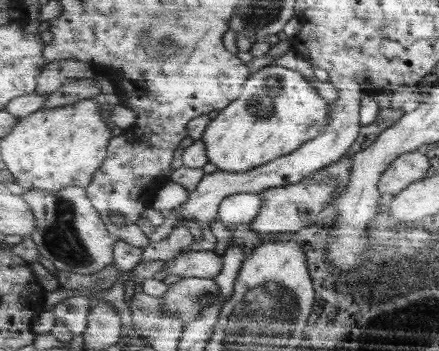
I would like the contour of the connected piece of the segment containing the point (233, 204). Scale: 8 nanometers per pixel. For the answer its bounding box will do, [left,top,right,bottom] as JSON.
[218,194,260,228]

